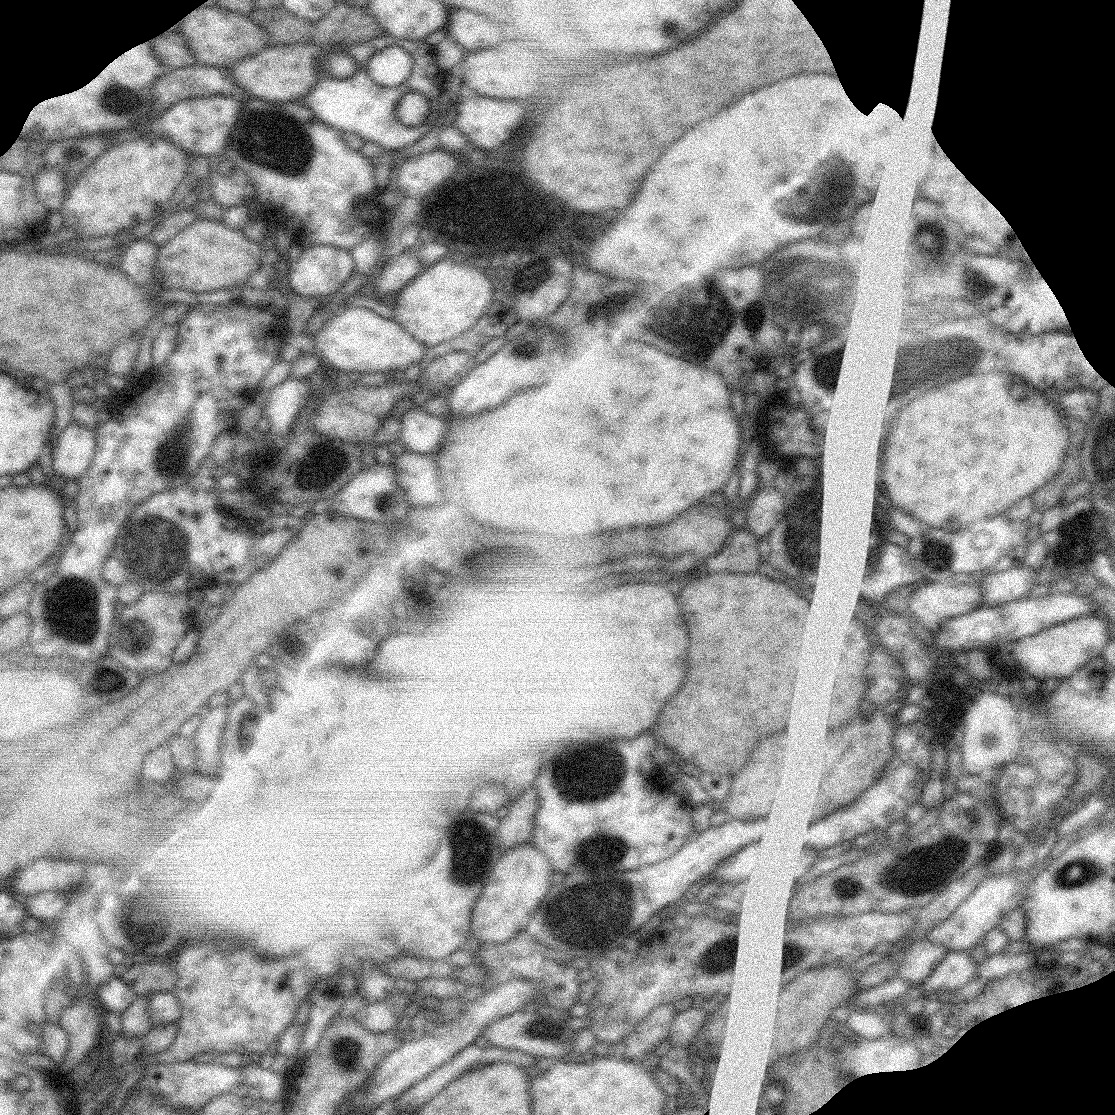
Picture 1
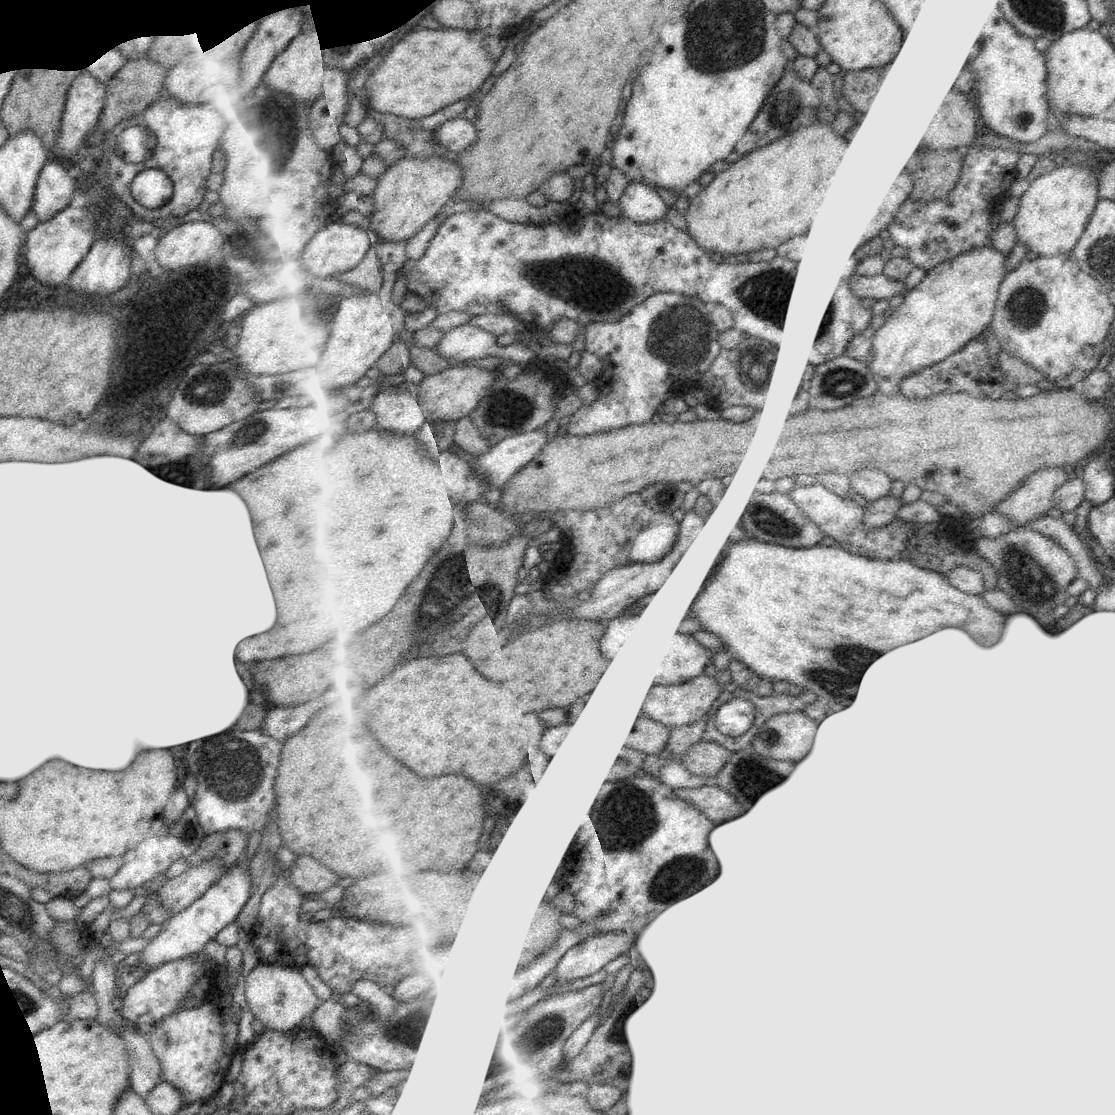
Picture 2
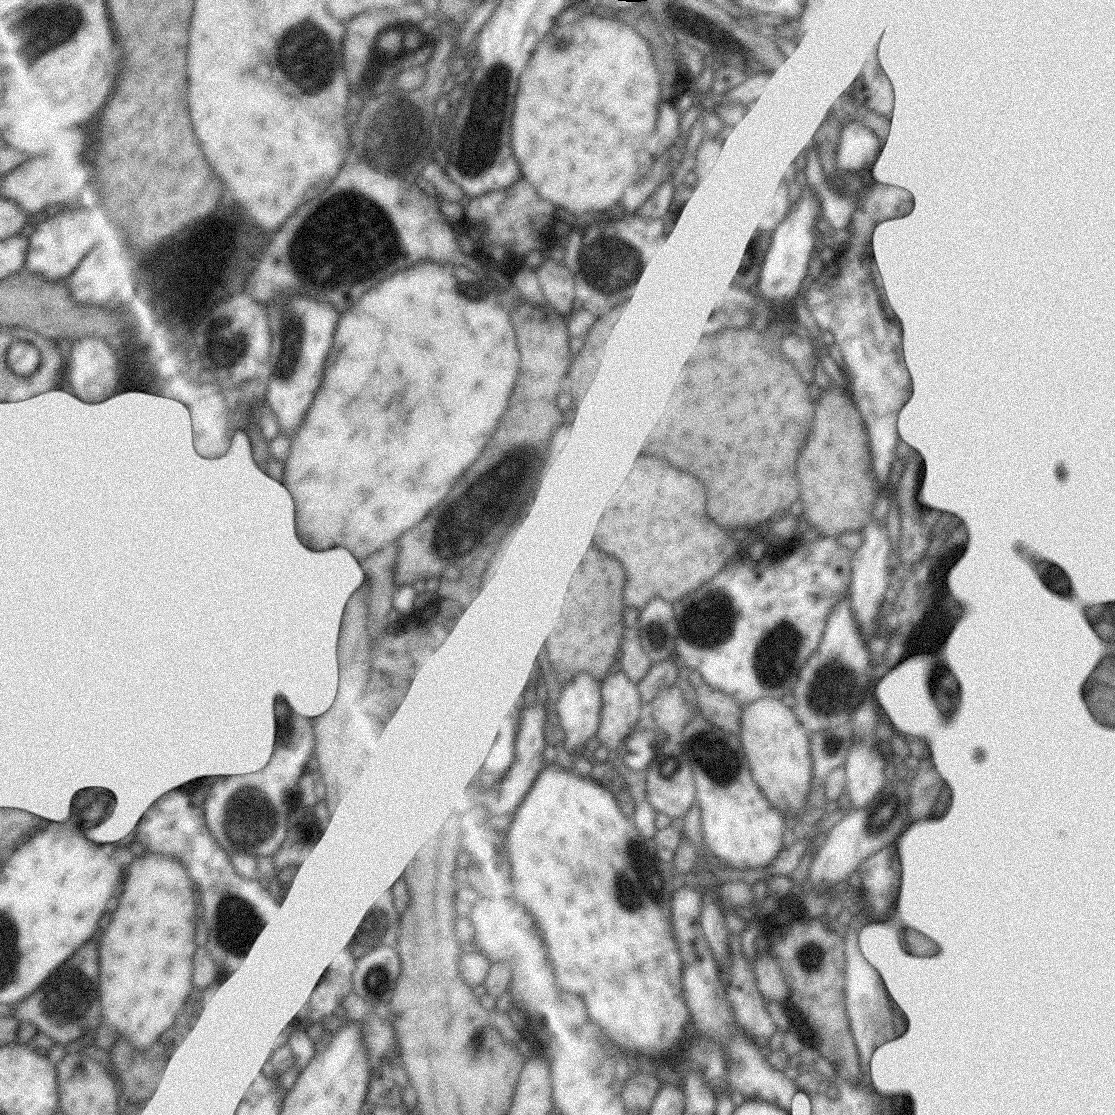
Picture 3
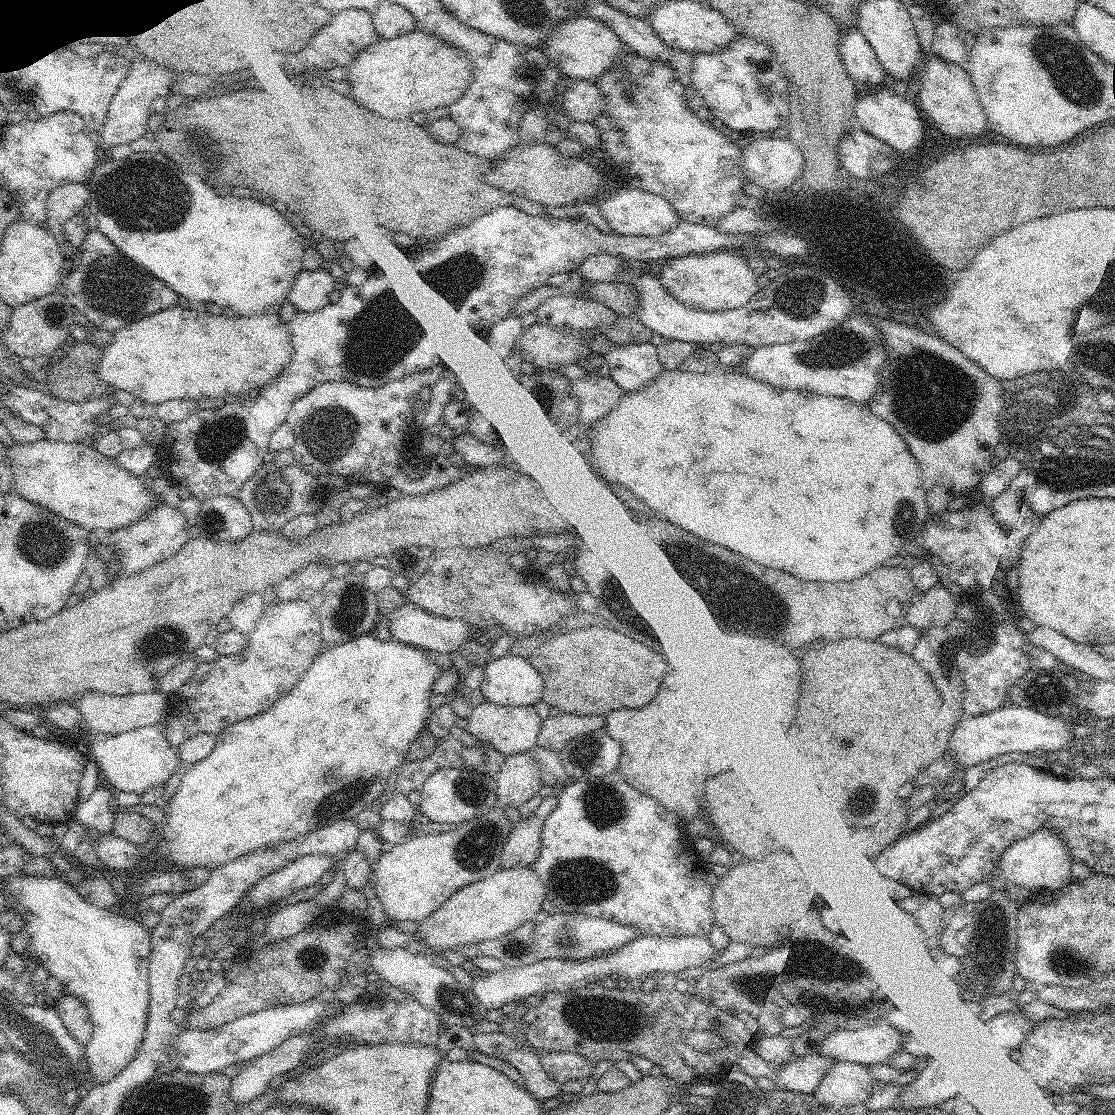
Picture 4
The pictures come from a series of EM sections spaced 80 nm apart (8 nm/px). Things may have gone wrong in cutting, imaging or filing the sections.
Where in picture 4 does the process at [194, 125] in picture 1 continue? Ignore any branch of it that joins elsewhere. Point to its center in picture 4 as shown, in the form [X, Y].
[585, 49]

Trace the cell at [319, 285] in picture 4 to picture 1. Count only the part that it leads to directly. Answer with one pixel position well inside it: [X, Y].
[70, 458]

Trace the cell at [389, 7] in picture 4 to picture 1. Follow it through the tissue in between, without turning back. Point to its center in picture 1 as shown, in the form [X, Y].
[49, 186]

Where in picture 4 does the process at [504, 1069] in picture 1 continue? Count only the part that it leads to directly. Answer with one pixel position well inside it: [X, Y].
[380, 1091]

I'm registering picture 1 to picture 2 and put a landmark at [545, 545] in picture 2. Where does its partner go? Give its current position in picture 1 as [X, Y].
[414, 570]

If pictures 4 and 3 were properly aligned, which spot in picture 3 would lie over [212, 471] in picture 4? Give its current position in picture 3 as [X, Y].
[329, 979]

